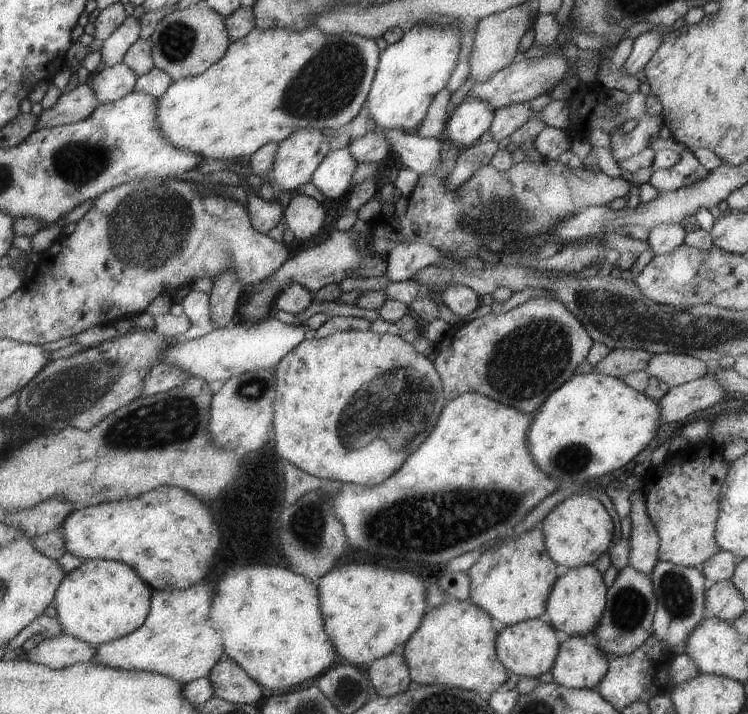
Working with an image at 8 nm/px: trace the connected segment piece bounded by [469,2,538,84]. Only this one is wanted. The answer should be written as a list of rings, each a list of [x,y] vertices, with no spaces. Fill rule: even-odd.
[[[524,3],[515,7],[507,8],[506,10],[485,16],[478,21],[475,26],[475,39],[469,54],[470,74],[469,78],[474,83],[486,82],[489,78],[492,78],[493,74],[500,72],[504,67],[511,65],[512,62],[519,57],[519,42],[522,36],[528,30],[528,27],[534,24],[536,16],[538,15],[538,9],[536,3]]]

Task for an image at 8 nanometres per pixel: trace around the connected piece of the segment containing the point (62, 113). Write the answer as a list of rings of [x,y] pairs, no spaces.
[[[87,83],[69,87],[51,108],[43,109],[37,118],[35,130],[69,125],[88,118],[100,105],[93,88]]]

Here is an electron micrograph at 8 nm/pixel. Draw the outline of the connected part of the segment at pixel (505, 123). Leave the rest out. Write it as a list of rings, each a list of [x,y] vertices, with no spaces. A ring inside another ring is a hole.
[[[529,102],[499,108],[496,110],[494,120],[489,128],[493,139],[499,142],[502,138],[511,136],[515,130],[526,124],[534,114]]]

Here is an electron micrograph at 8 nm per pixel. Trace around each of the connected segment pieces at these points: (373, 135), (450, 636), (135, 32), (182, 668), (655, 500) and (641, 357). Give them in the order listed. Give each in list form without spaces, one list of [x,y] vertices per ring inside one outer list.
[[[367,131],[364,136],[351,138],[347,149],[360,162],[375,162],[379,164],[390,152],[390,145],[380,133]]]
[[[468,601],[442,602],[438,607],[428,610],[423,621],[412,636],[402,645],[402,654],[407,660],[413,685],[444,685],[477,692],[489,696],[505,684],[509,671],[497,657],[495,640],[499,633],[492,626],[492,617]]]
[[[128,18],[107,38],[101,48],[102,62],[106,67],[113,67],[124,60],[128,48],[141,37],[139,19]]]
[[[200,582],[188,590],[172,592],[153,589],[150,610],[144,624],[134,632],[99,644],[96,661],[104,666],[125,671],[146,671],[164,675],[187,685],[207,677],[213,666],[222,659],[223,637],[207,623],[212,604],[212,584]]]
[[[718,443],[690,444],[679,453],[672,453],[662,463],[662,468],[651,472],[645,478],[643,491],[647,498],[647,511],[659,534],[659,560],[670,561],[685,567],[697,567],[707,558],[714,556],[721,548],[715,539],[716,523],[719,517],[719,496],[726,480],[730,463],[725,460],[723,445]]]
[[[616,349],[594,365],[594,372],[622,379],[625,374],[644,371],[652,355],[642,349]]]

